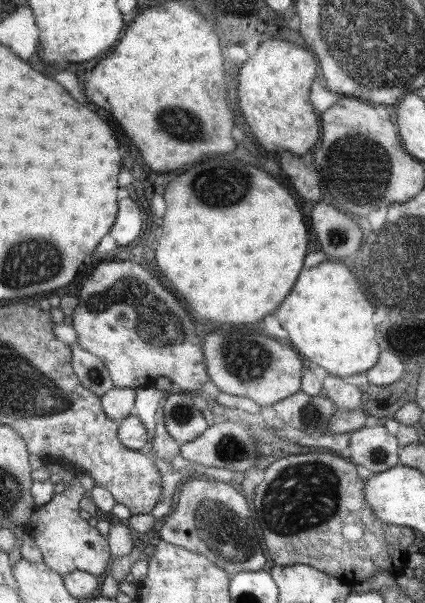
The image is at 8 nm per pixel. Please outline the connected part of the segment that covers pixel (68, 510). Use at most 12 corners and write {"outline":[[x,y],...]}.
{"outline":[[69,488],[29,519],[42,561],[63,577],[99,577],[108,541],[79,516],[85,489]]}

